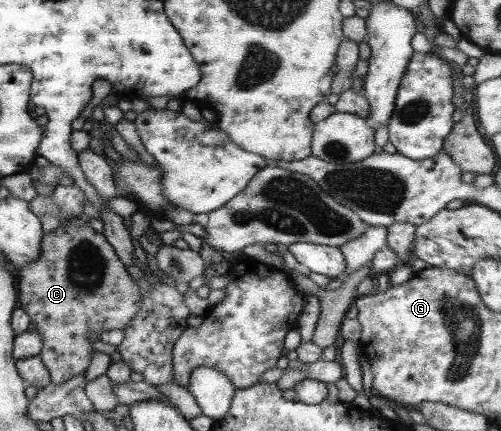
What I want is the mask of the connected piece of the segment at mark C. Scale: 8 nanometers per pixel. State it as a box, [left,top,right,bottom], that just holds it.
[17,224,142,384]

